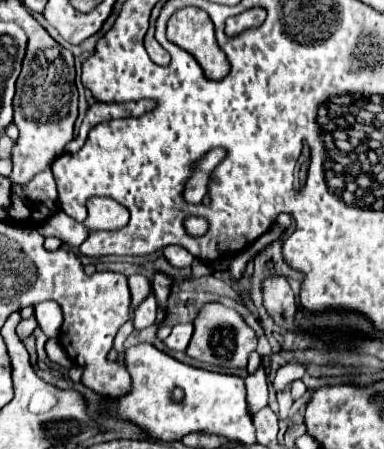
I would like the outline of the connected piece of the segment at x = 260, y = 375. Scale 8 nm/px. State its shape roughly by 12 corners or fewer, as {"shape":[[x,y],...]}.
{"shape":[[264,357],[246,375],[250,411],[268,405],[268,377]]}

